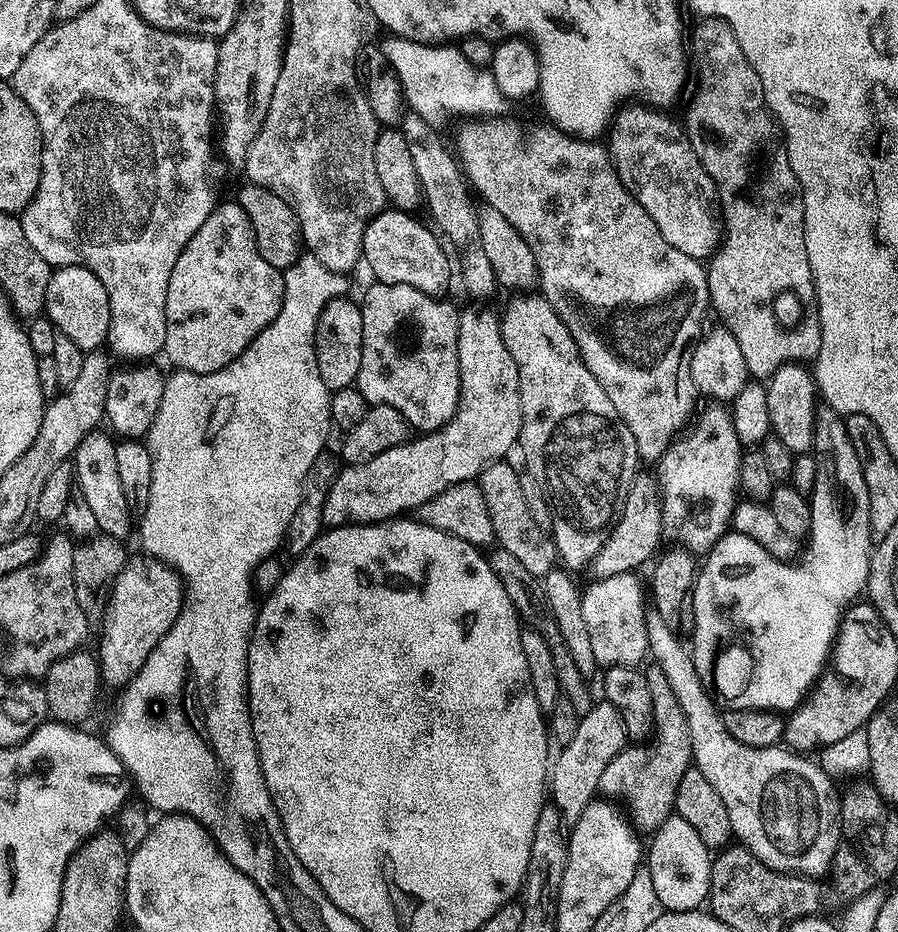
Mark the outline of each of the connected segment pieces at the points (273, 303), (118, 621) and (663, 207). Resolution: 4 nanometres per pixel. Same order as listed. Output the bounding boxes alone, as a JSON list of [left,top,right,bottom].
[[163,202,284,374],[100,554,184,690],[608,104,724,262]]

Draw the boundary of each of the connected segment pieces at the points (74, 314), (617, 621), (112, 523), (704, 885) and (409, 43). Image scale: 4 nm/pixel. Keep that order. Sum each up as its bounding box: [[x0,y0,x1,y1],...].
[[43,264,110,353],[582,571,649,668],[74,431,134,538],[646,815,713,912],[382,38,502,122]]

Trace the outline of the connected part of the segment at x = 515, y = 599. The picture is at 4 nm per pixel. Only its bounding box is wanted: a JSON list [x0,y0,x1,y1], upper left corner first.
[488,546,594,714]

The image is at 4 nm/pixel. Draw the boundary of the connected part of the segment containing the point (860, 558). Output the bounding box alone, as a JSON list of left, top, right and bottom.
[690,406,874,710]

